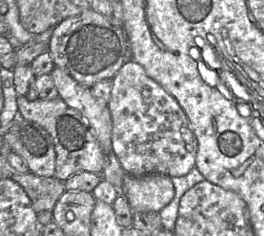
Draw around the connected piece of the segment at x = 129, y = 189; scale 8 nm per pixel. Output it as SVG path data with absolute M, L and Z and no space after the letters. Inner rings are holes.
M125 175L120 194L126 196L133 216L133 211L160 212L174 198L175 188L166 175Z

